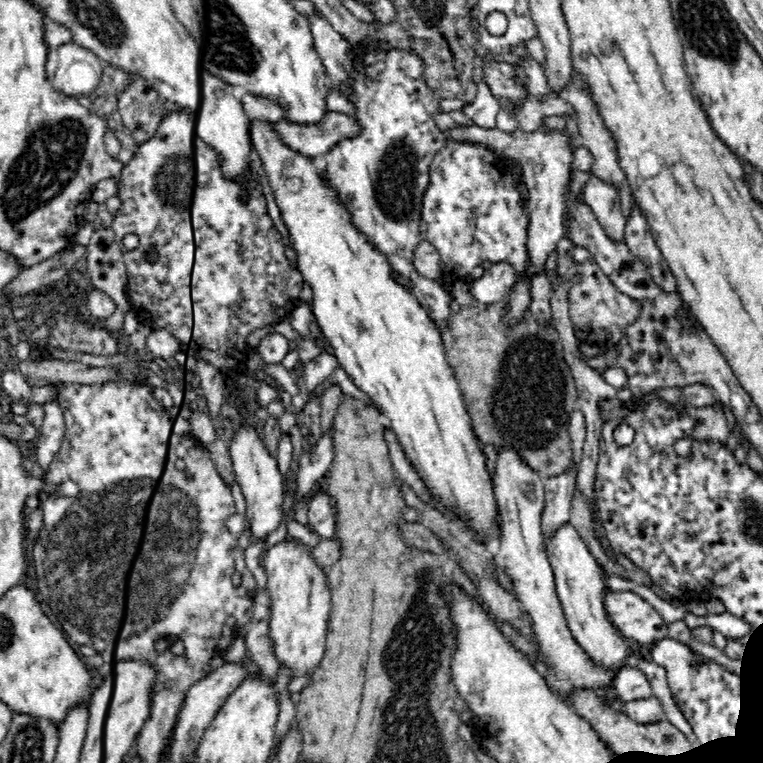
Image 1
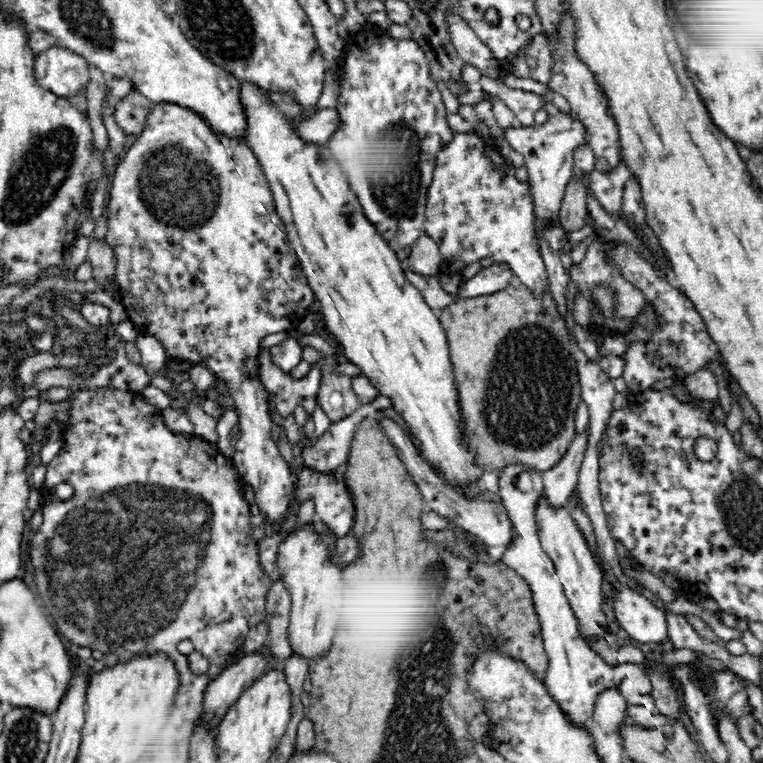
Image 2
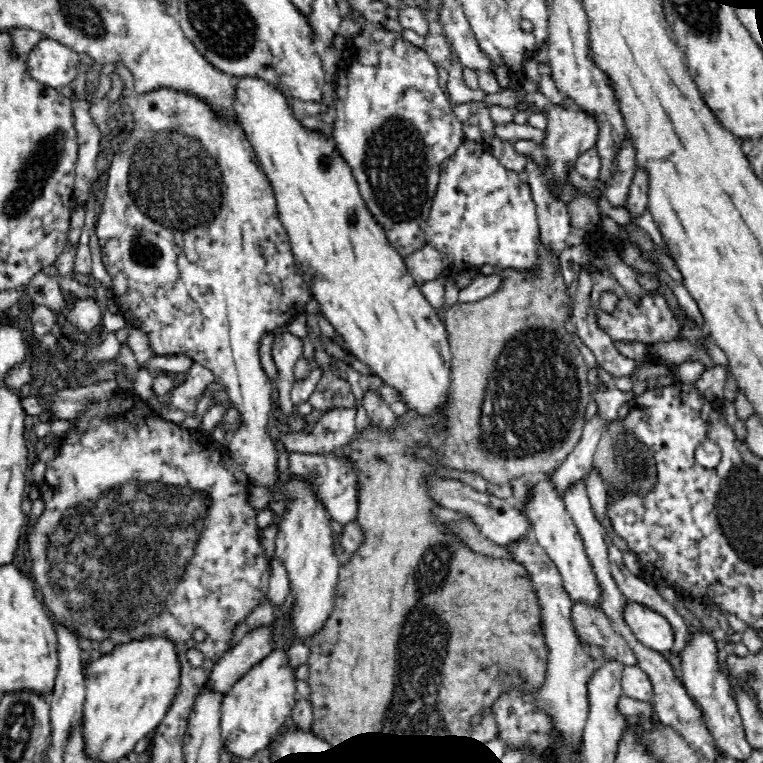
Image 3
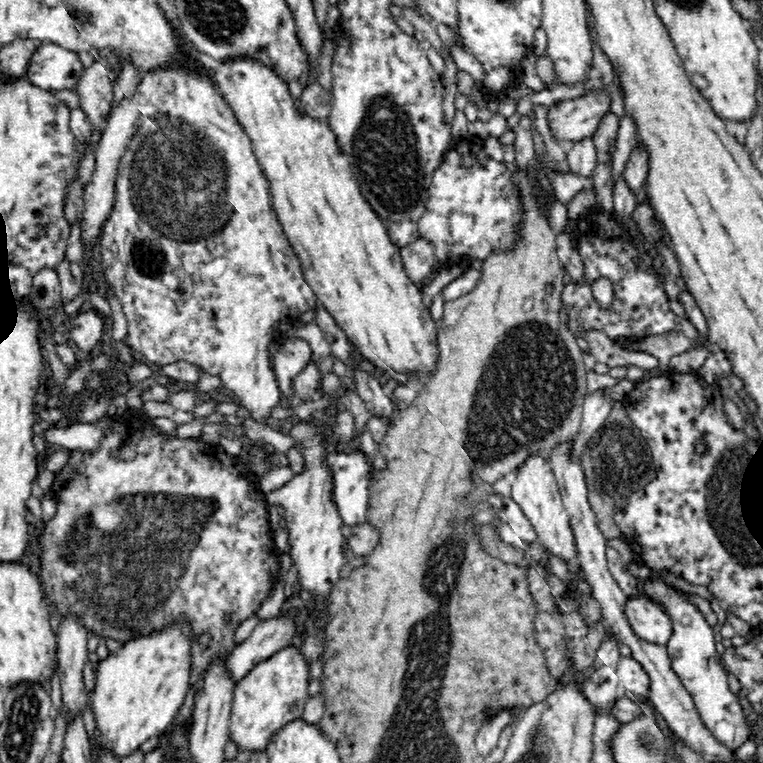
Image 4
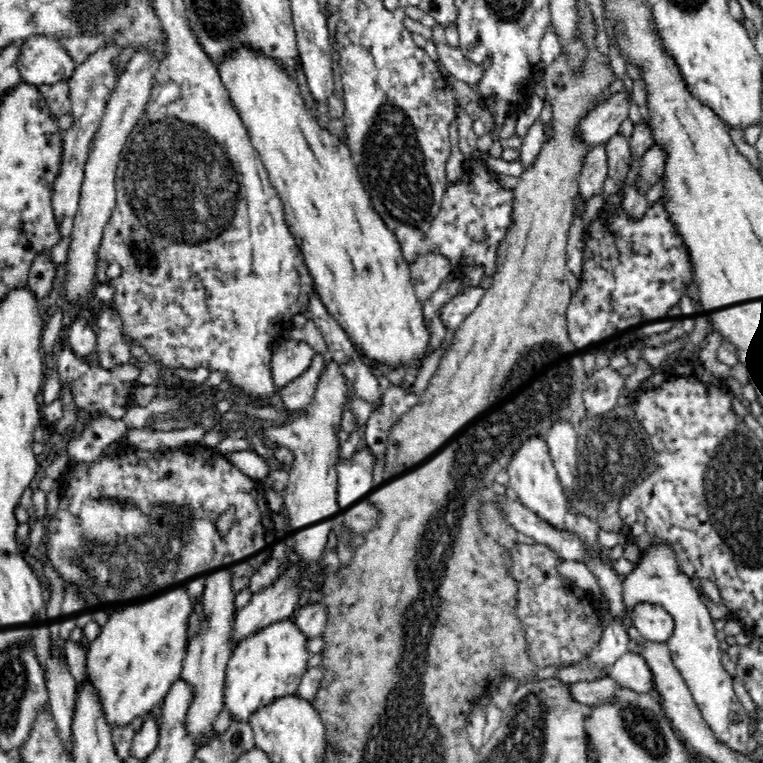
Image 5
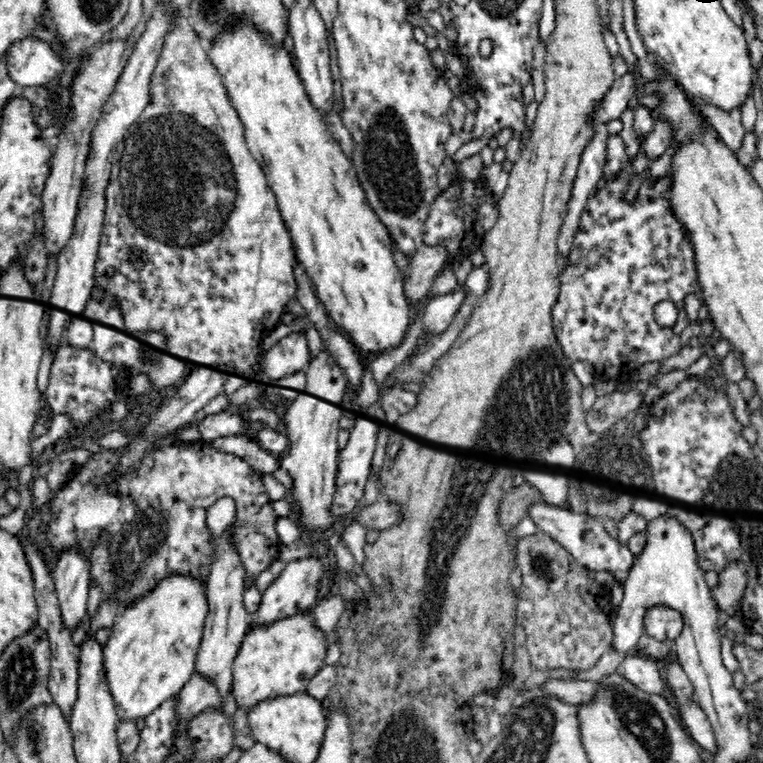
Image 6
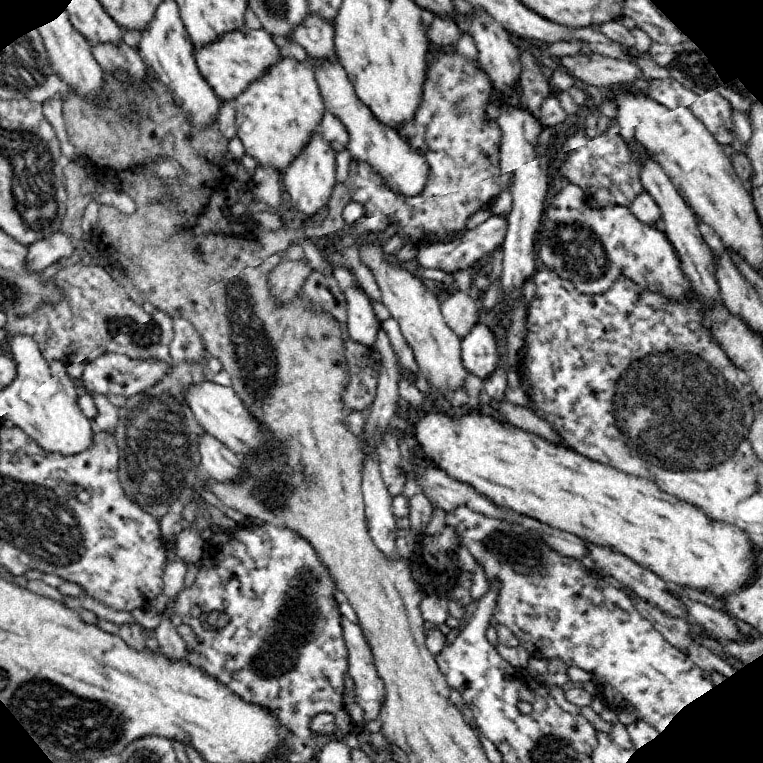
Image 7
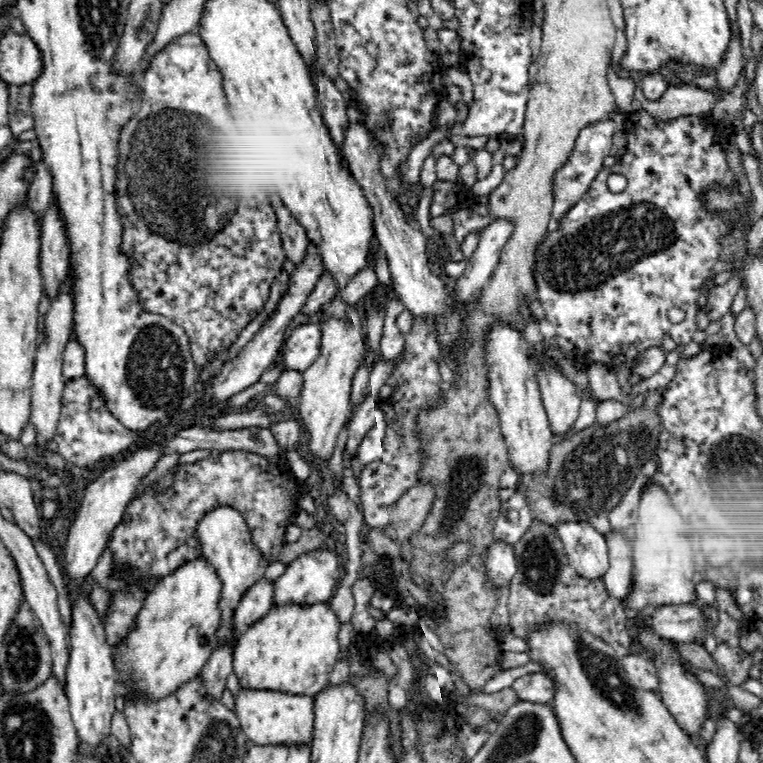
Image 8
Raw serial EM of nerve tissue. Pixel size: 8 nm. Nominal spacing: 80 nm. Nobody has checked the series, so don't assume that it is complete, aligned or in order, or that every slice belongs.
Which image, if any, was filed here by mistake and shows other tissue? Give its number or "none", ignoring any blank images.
none

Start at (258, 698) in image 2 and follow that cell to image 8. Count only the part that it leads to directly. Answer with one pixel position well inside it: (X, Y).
(292, 651)

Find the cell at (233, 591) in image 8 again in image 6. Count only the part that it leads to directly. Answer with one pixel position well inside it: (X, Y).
(227, 622)

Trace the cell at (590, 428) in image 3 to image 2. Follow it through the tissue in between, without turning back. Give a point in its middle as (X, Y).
(559, 484)

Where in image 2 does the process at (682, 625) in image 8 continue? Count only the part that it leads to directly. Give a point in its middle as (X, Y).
(645, 622)

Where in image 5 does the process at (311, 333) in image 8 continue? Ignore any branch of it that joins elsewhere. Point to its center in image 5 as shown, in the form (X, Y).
(292, 359)

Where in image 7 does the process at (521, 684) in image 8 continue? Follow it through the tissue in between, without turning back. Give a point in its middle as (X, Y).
(44, 253)

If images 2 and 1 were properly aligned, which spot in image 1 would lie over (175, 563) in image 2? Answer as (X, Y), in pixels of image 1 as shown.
(162, 557)

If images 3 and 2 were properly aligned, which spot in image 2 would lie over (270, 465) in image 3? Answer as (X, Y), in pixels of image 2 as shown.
(274, 470)

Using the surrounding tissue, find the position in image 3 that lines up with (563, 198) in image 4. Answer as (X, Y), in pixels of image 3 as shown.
(568, 204)

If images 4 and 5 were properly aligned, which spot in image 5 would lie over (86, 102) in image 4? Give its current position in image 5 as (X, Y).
(83, 100)

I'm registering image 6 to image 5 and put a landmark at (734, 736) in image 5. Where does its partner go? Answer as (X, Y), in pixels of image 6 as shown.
(738, 737)

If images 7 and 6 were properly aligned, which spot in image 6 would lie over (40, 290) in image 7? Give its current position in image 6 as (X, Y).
(581, 661)

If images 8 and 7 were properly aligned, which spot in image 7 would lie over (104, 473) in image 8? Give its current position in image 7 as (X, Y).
(537, 142)

